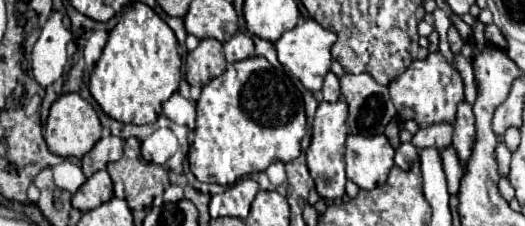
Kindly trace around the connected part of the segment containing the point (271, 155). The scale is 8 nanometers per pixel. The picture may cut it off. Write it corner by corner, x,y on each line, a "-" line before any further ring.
248,57
228,67
220,77
212,79
204,89
196,103
198,117
194,129
194,143
190,147
190,169
198,181
218,183
222,187
232,187
236,179
264,171
274,161
288,163
300,155
300,141
306,135
306,113
304,101
292,79
274,69
264,57

